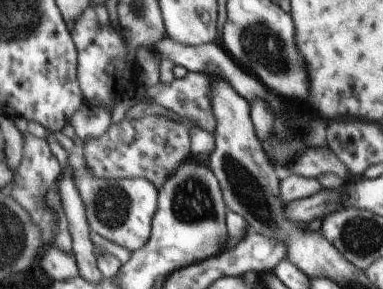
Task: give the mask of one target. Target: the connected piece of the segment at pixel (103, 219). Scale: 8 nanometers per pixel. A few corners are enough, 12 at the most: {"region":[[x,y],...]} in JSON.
{"region":[[70,156],[91,232],[144,249],[159,209],[145,177],[102,180]]}

